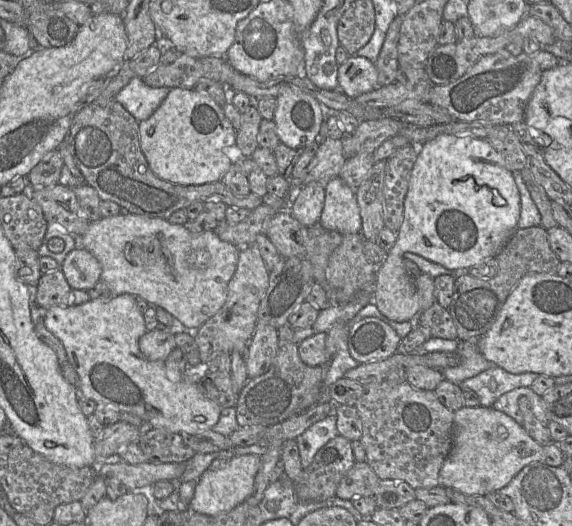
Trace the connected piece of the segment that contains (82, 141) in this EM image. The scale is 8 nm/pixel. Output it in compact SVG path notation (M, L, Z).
M116 100L105 106L84 105L74 116L65 144L69 149L77 167L82 173L85 183L94 188L102 201L112 201L127 209L131 214L149 218L168 220L176 211L186 209L193 202L221 201L227 206L243 207L253 210L262 204L262 197L250 193L246 197L234 195L221 181L182 186L160 179L154 174L140 147L139 122Z

